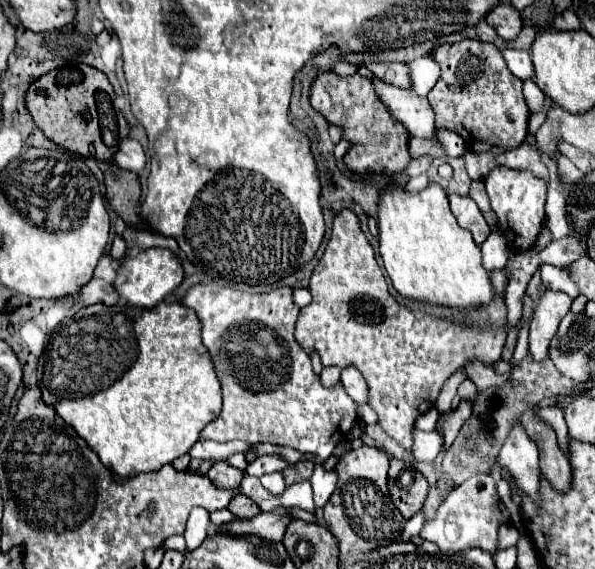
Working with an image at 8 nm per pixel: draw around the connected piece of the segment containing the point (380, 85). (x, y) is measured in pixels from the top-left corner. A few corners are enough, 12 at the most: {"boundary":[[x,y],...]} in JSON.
{"boundary":[[373,85],[409,135],[435,137],[427,99],[409,89]]}

